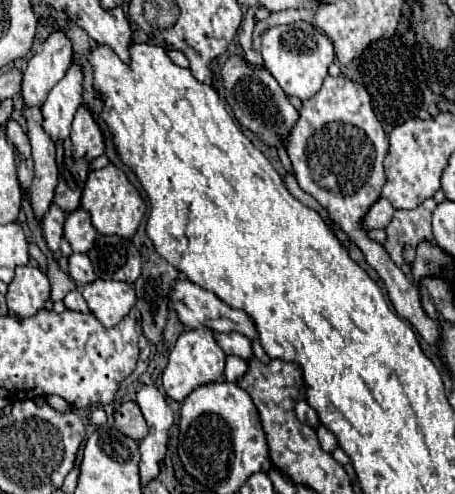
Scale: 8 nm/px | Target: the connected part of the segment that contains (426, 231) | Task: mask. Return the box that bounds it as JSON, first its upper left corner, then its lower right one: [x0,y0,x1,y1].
[384,198,436,276]

